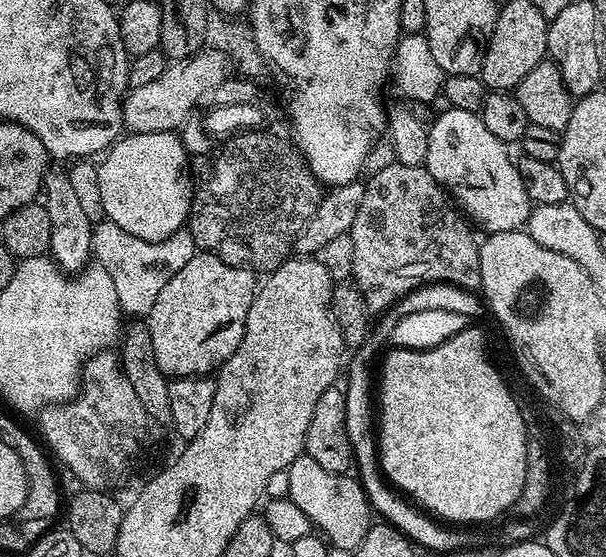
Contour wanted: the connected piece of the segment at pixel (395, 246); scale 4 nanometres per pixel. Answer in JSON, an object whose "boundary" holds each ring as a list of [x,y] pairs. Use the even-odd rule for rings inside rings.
{"boundary":[[[389,162],[386,168],[379,169],[365,184],[363,200],[348,232],[355,250],[351,280],[363,294],[365,307],[370,313],[384,314],[409,292],[429,284],[446,283],[470,290],[480,289],[480,243],[472,231],[470,221],[454,207],[441,183],[424,166]]]}

